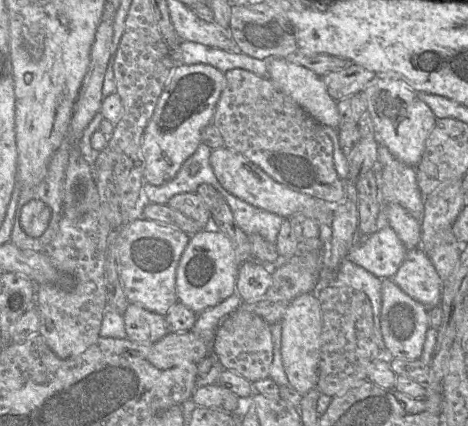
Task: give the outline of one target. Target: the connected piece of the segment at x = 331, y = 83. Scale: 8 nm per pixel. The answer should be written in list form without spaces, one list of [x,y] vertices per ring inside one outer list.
[[[348,63],[345,68],[327,73],[322,79],[329,95],[339,101],[361,93],[376,76],[376,73],[358,64]]]

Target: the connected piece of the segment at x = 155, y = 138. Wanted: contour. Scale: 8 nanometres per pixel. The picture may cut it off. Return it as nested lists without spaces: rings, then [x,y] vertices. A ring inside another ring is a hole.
[[[177,63],[142,136],[141,156],[145,183],[160,186],[172,180],[201,143],[201,132],[212,122],[225,87],[225,75],[208,64]]]

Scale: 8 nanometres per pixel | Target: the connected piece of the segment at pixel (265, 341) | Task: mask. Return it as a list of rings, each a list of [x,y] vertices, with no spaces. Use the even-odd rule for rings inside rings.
[[[236,310],[218,325],[213,340],[213,355],[221,367],[233,371],[252,384],[269,376],[273,360],[270,325],[256,314]]]

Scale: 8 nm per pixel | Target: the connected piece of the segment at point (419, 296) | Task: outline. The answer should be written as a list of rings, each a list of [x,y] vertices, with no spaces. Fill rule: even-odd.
[[[420,249],[407,252],[392,280],[428,309],[441,303],[443,282],[429,257]]]

